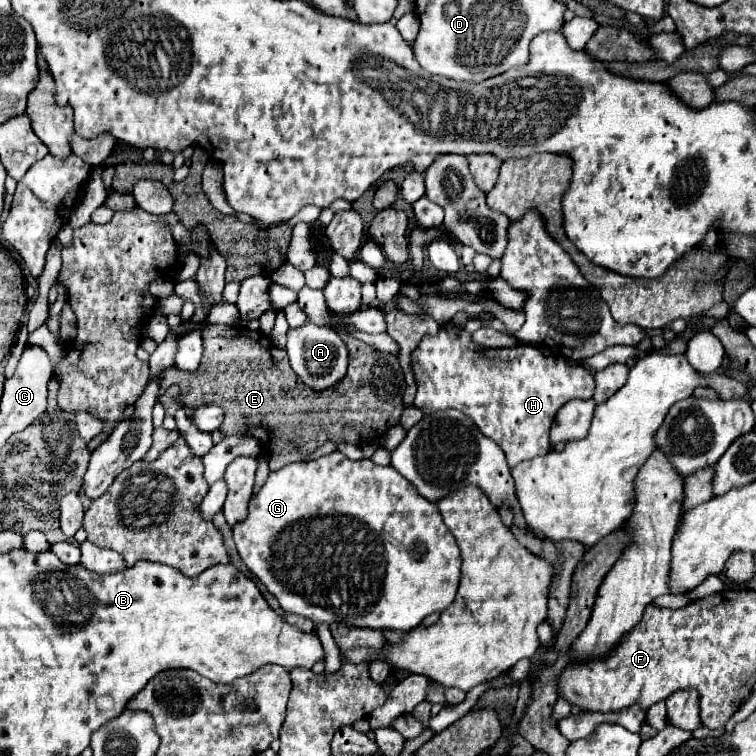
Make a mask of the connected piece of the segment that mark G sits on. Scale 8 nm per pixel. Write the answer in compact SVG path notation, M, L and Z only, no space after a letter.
M340 451L322 455L314 461L288 463L282 469L272 471L268 475L266 483L262 485L262 489L250 497L248 515L246 515L246 519L238 521L238 525L232 527L232 535L234 535L234 543L236 543L236 549L238 549L244 565L252 571L252 575L256 575L266 585L266 589L278 599L280 607L288 613L298 613L298 615L312 619L314 625L344 623L344 625L352 625L352 627L412 631L414 627L420 625L420 621L426 615L446 611L452 605L452 601L458 593L458 585L460 585L460 567L462 567L460 549L456 545L454 535L444 525L436 503L426 501L410 481L406 481L402 475L398 475L394 471L394 467L380 467L370 459L352 461L352 459L346 459Z

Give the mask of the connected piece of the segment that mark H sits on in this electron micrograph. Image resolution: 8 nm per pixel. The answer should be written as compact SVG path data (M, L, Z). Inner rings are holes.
M442 325L438 335L426 335L420 341L420 347L412 353L412 367L418 385L414 405L422 409L422 413L432 413L438 409L462 411L486 437L502 447L510 467L538 455L546 455L550 451L548 429L558 409L572 399L592 399L594 395L594 379L586 367L568 365L562 357L544 357L538 347L528 343L520 343L514 349L478 347L470 339L470 333L456 325Z

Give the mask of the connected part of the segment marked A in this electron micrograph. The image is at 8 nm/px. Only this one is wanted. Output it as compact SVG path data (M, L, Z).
M306 321L302 327L288 329L286 351L288 351L290 365L296 371L296 375L302 379L302 383L306 383L312 389L326 389L326 387L338 383L346 375L348 351L334 329L318 327L310 321Z

